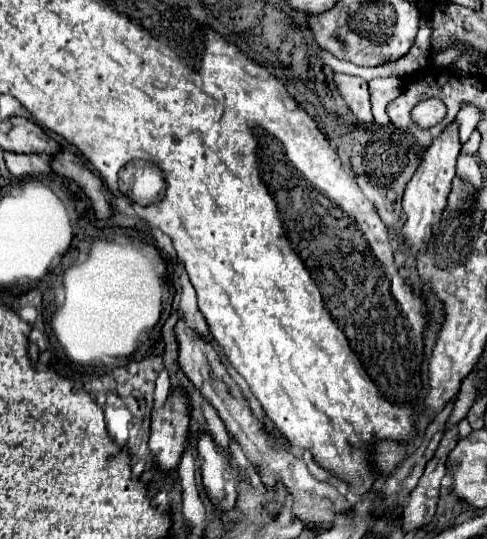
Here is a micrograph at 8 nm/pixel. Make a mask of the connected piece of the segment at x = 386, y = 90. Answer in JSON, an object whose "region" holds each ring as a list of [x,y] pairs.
{"region":[[[376,78],[370,82],[370,100],[372,100],[372,114],[378,126],[388,126],[390,118],[386,114],[386,106],[402,92],[400,78]]]}

